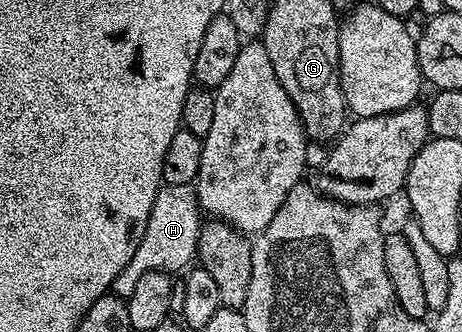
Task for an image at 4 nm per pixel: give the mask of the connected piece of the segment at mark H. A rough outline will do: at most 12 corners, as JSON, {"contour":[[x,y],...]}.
{"contour":[[161,185],[146,232],[112,281],[126,300],[146,272],[197,257],[195,185]]}

